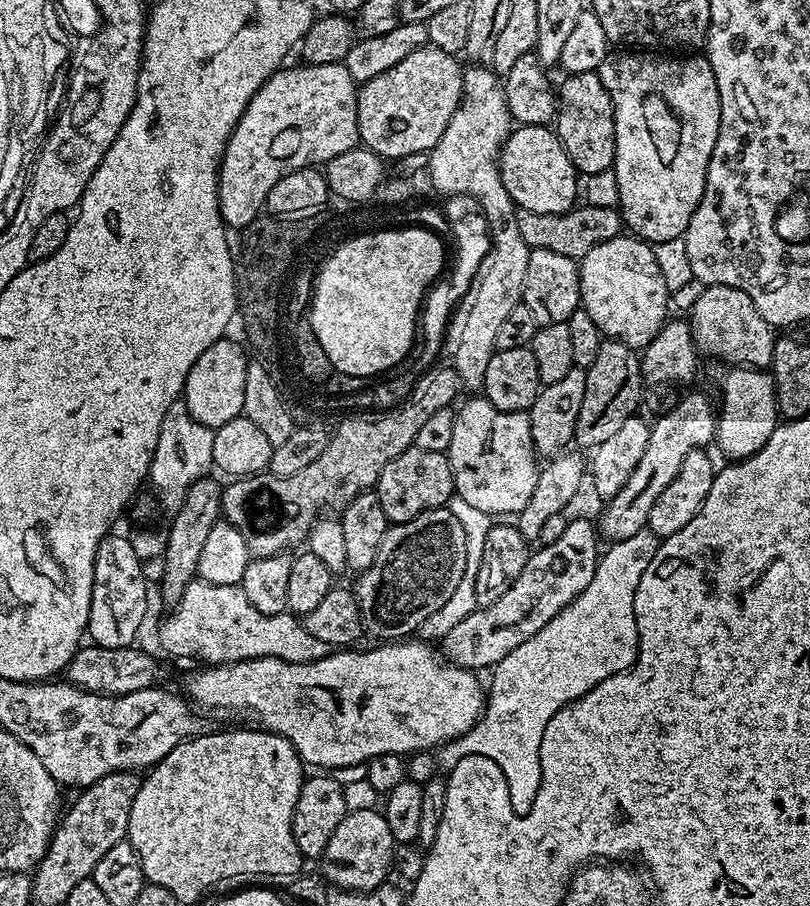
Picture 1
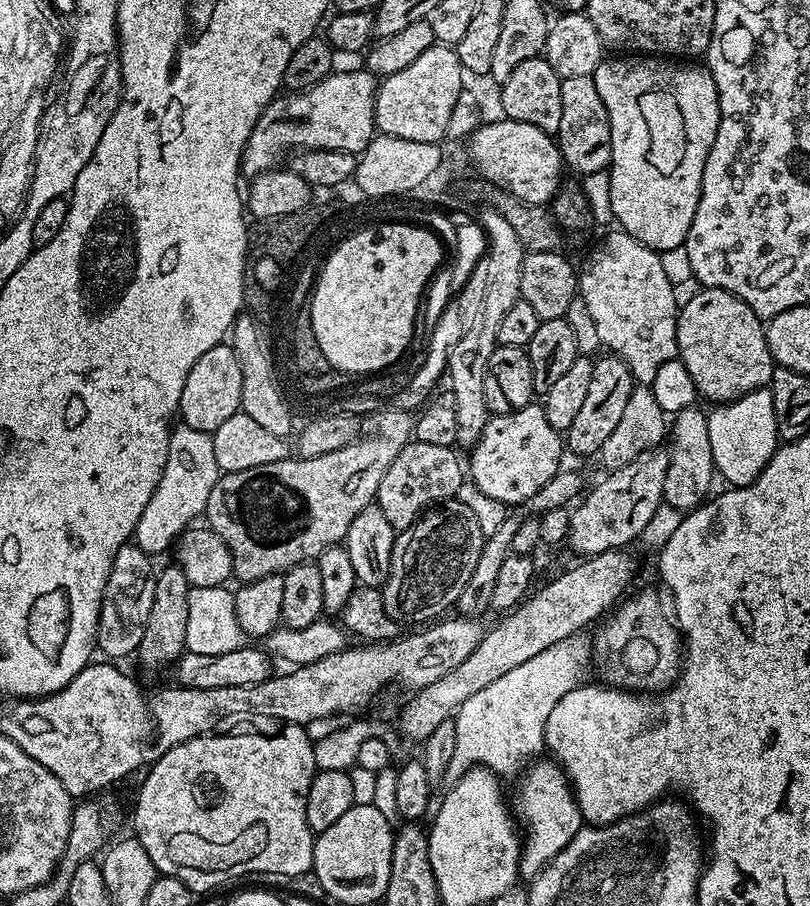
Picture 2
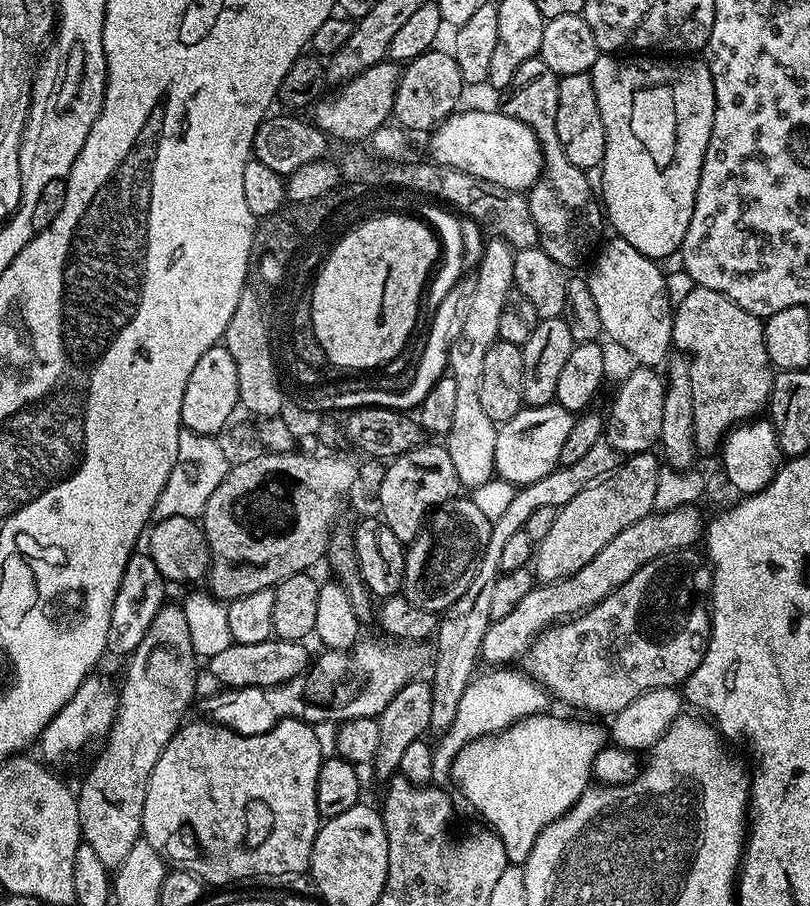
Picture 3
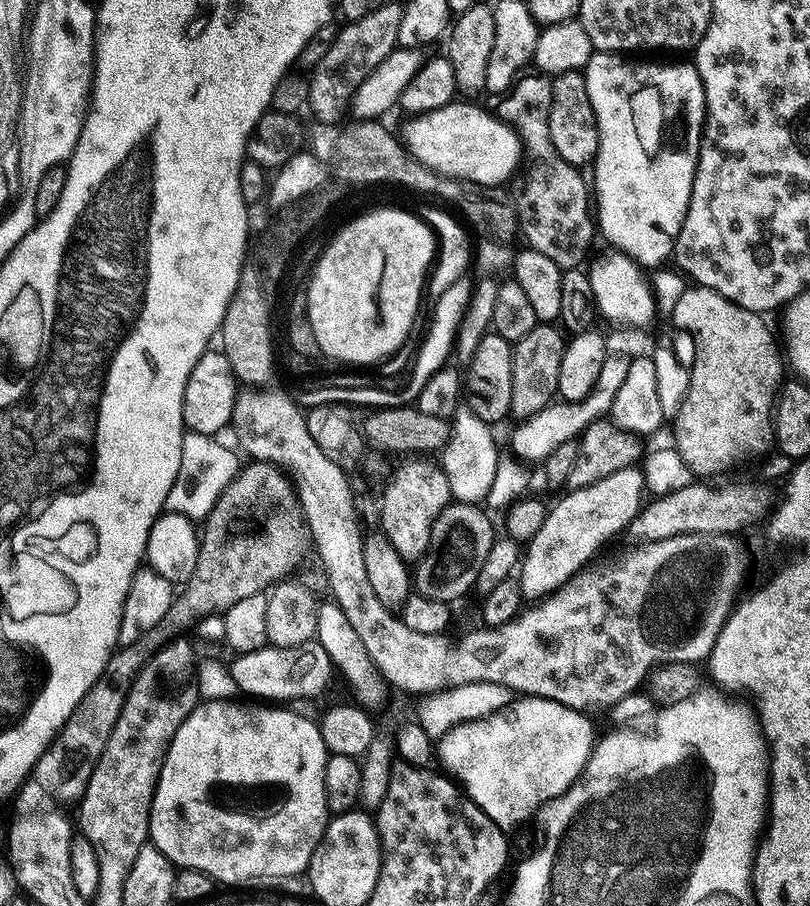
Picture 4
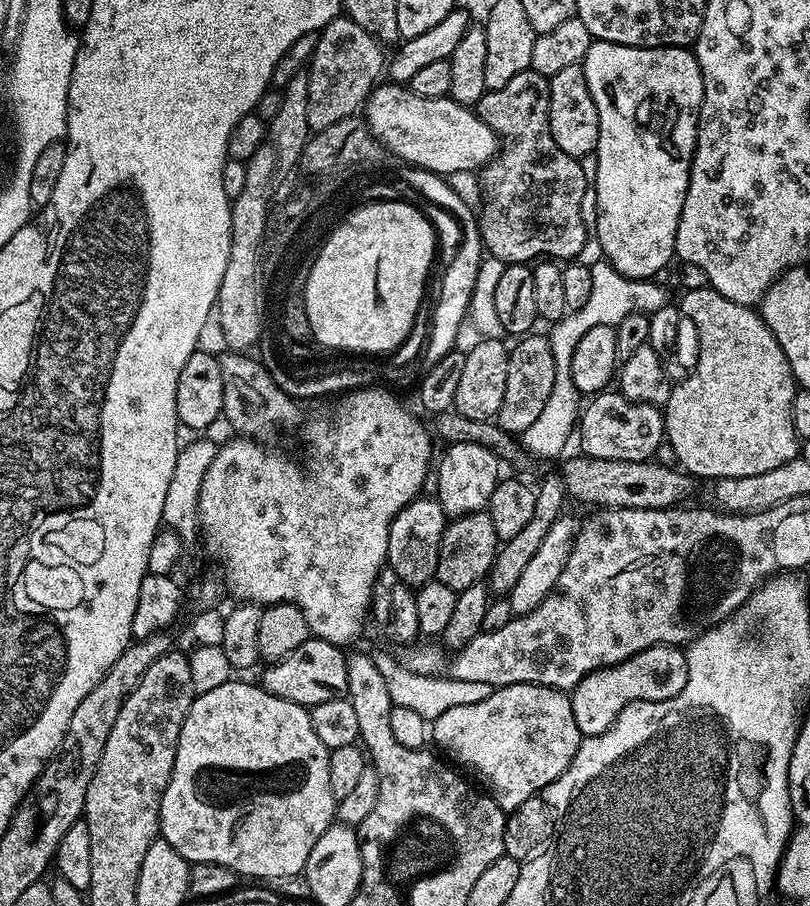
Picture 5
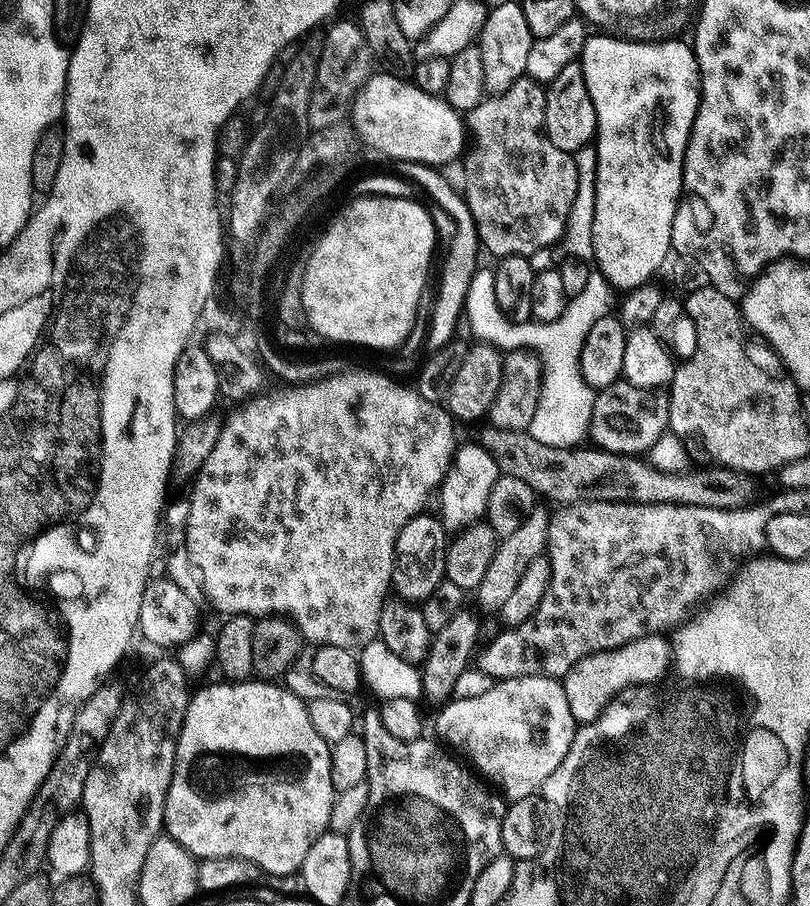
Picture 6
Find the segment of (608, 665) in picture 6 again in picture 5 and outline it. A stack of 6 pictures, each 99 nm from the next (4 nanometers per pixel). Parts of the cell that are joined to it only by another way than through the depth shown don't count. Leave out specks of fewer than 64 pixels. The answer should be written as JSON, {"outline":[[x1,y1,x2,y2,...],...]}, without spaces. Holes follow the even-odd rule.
{"outline":[[656,645,624,660,621,664,589,672,570,692,575,724,583,737,607,732,616,720,616,713,628,703,632,690,642,687,640,696,644,700,669,700,685,688,689,671,687,657,681,649,671,645]]}

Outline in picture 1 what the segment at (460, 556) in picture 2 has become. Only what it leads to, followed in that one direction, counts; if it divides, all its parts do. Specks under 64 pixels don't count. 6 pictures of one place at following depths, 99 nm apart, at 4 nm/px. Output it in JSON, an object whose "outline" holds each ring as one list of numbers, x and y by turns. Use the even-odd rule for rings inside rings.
{"outline":[[445,506,426,510,405,524,392,524,382,538,382,546,378,546,378,558,365,572,355,577,354,591,356,606,360,609,360,618,369,633,373,632,380,642,396,642,401,638,411,637,419,633,422,622,430,618,430,614,446,606,450,602,450,594,454,594,458,582,462,582,468,556,468,536,464,525,454,518,454,514]]}

